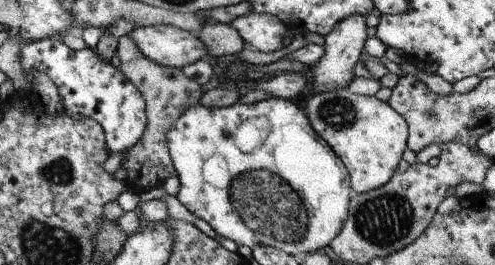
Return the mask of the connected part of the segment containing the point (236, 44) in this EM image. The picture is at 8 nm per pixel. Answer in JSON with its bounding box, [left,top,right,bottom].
[198,22,246,56]

